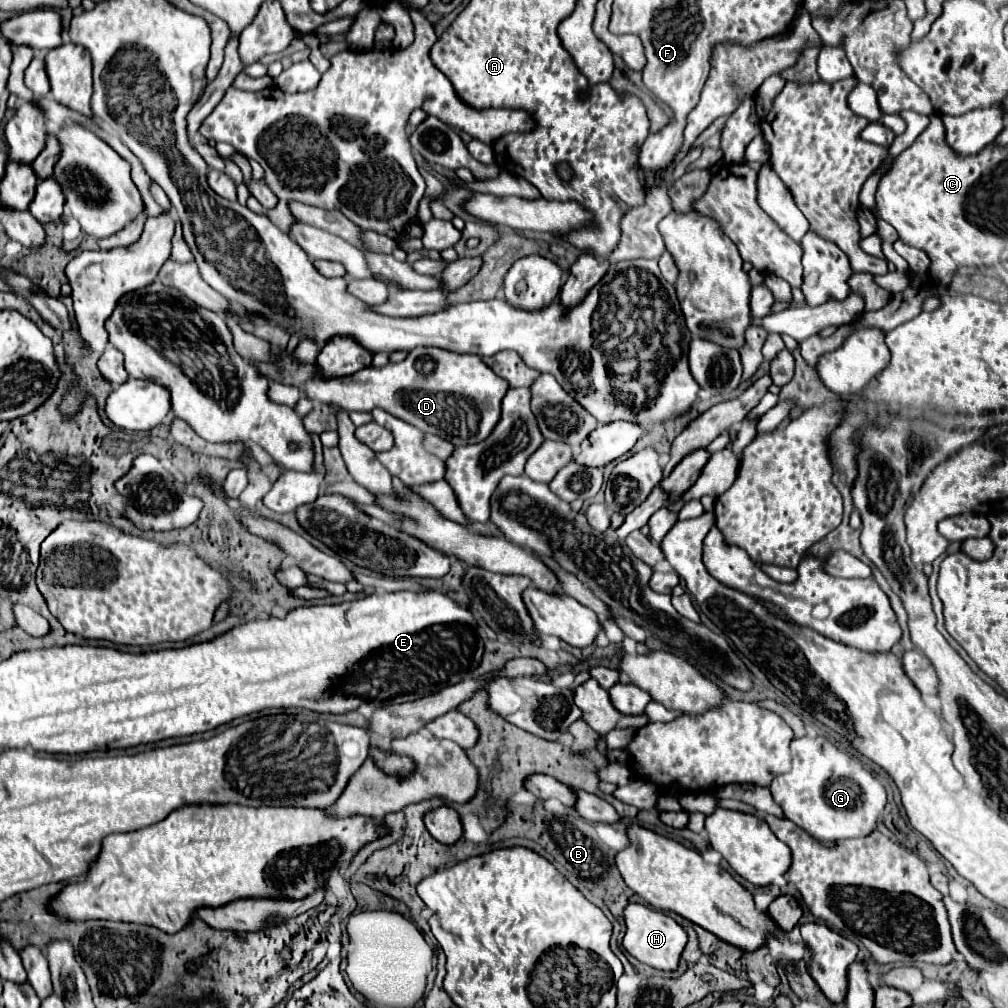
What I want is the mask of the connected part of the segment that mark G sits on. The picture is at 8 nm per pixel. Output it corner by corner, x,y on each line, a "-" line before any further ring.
823,736
795,738
791,742
791,756
791,772
777,776
769,786
775,802
783,808
785,818
807,830
817,840
859,838
875,830
879,814
885,808
887,794
861,762
837,750

